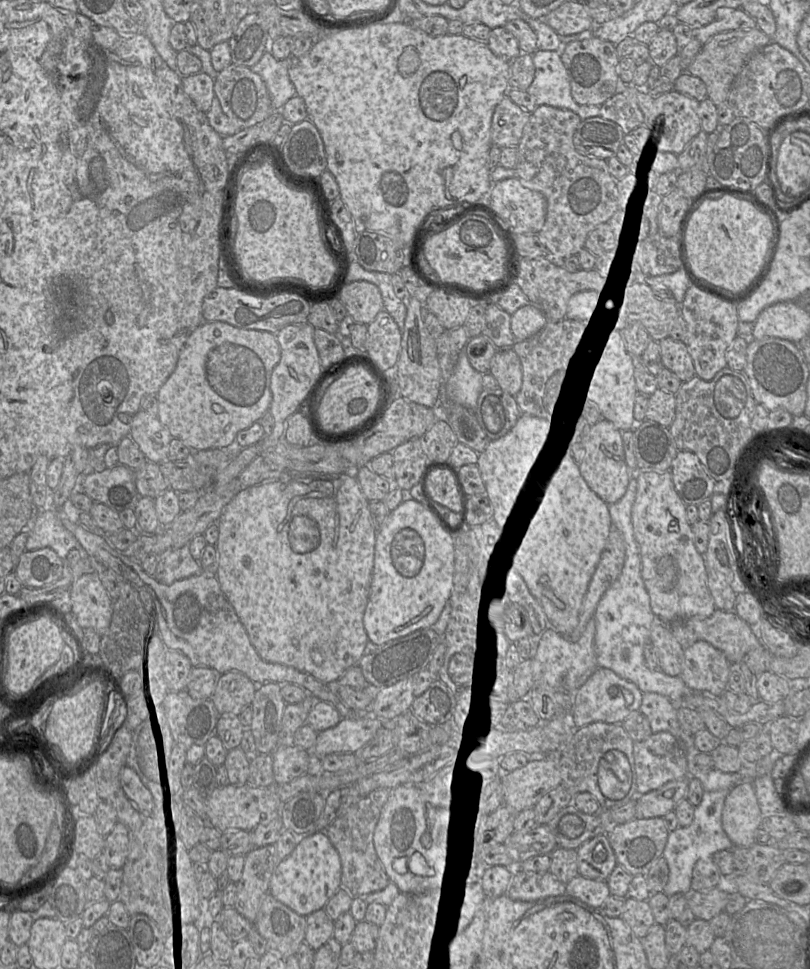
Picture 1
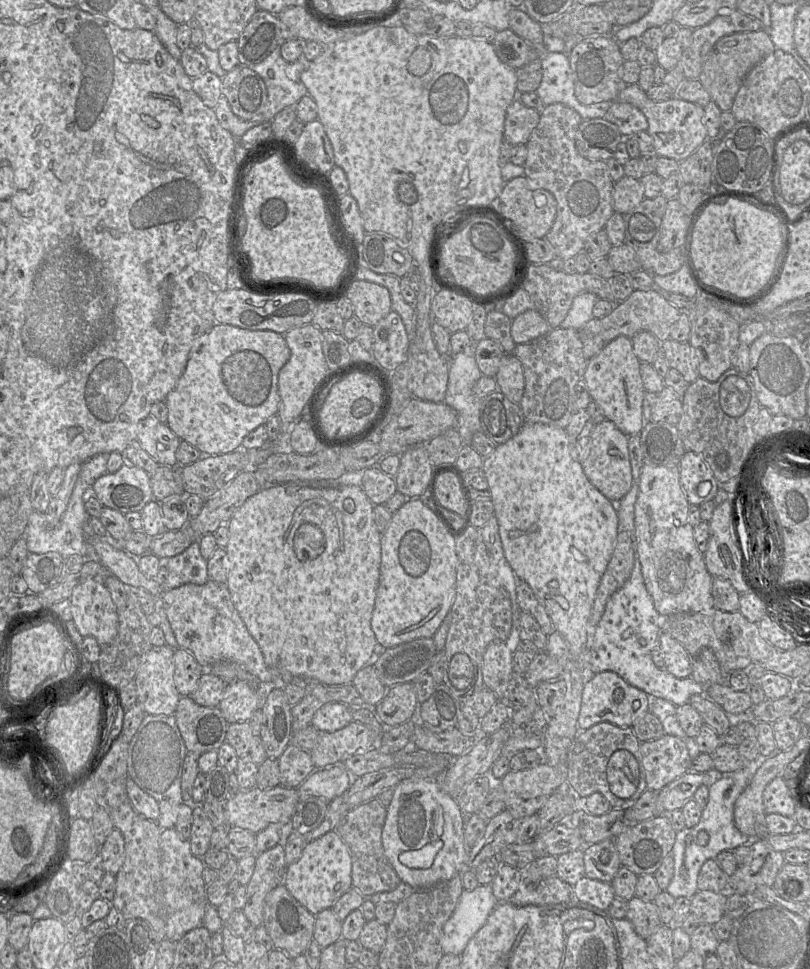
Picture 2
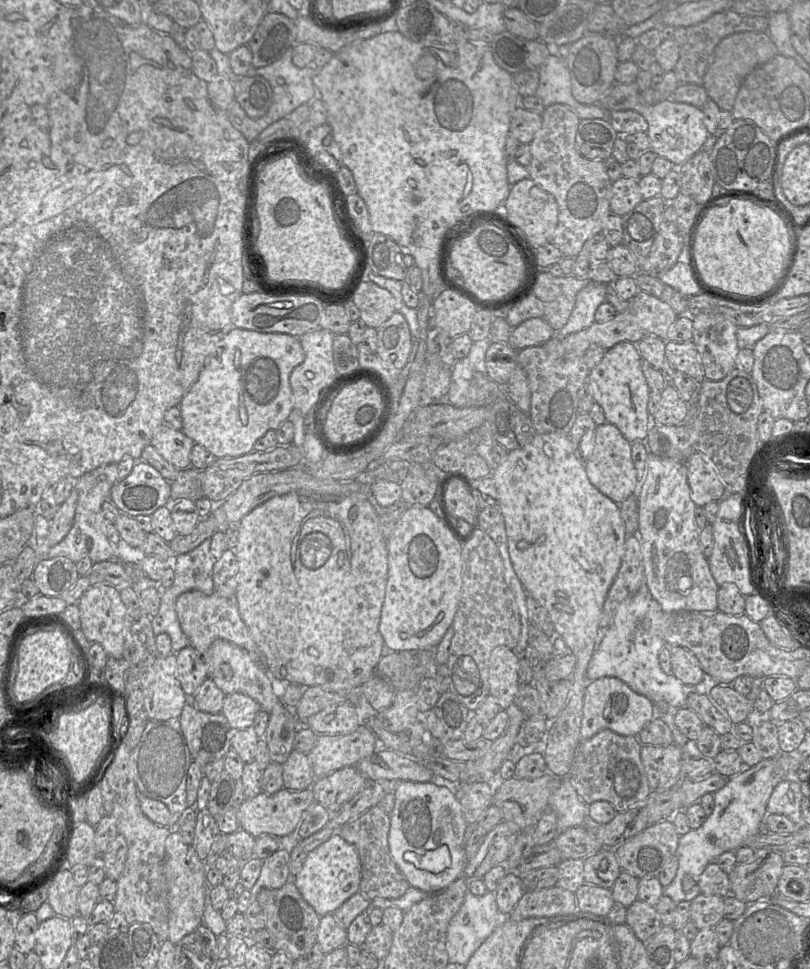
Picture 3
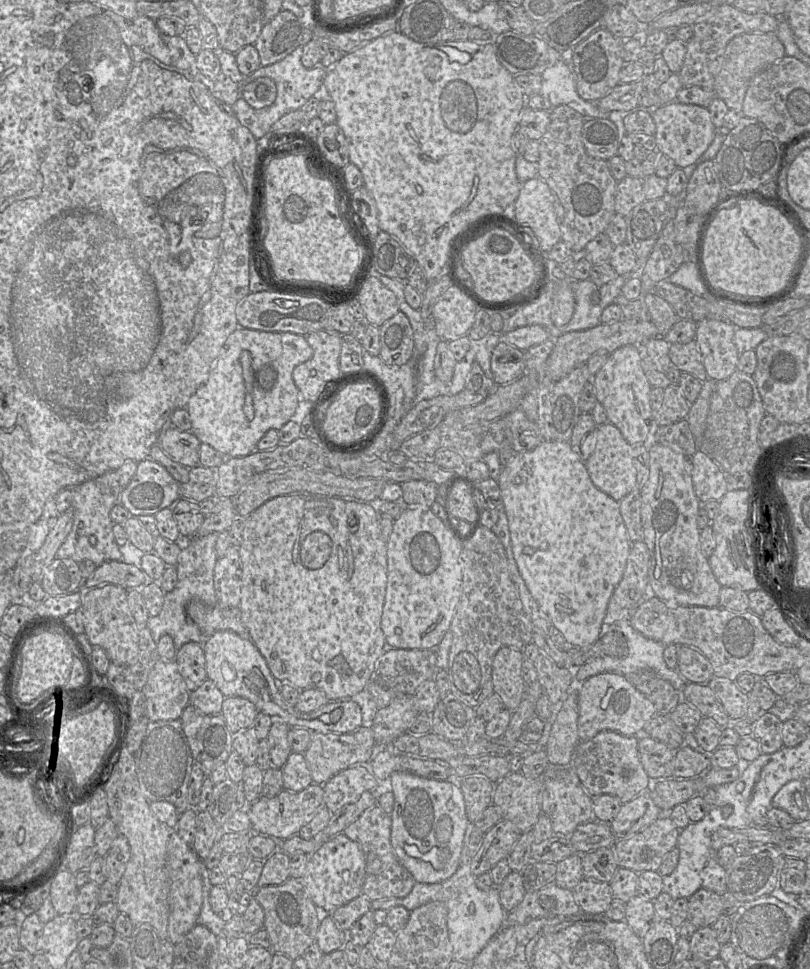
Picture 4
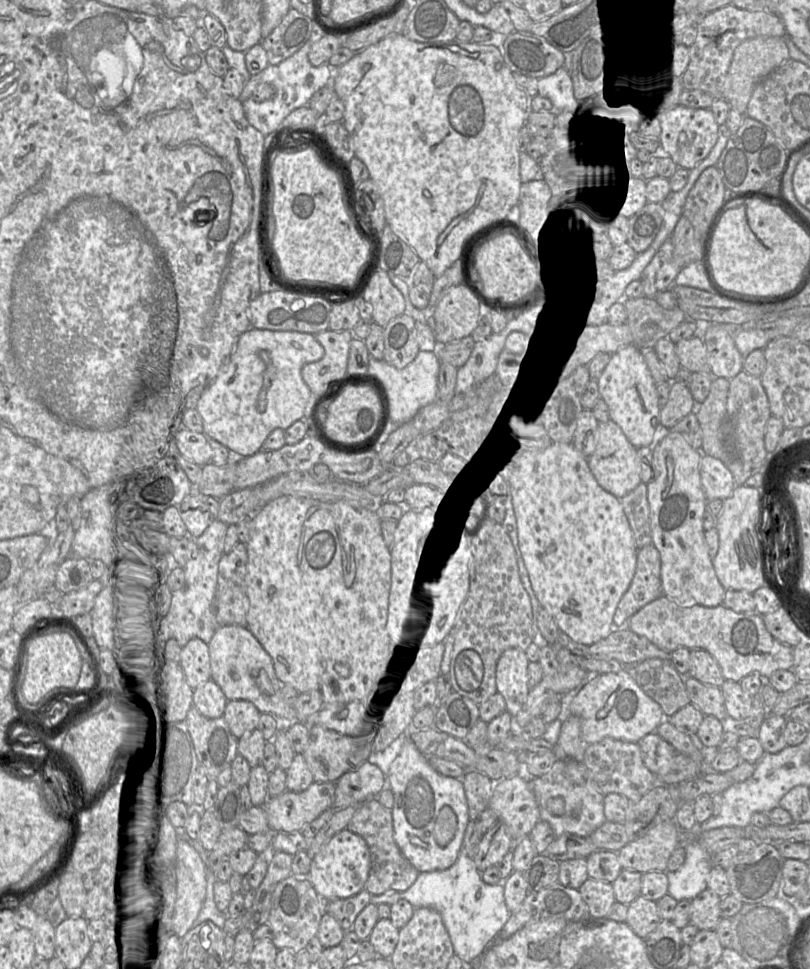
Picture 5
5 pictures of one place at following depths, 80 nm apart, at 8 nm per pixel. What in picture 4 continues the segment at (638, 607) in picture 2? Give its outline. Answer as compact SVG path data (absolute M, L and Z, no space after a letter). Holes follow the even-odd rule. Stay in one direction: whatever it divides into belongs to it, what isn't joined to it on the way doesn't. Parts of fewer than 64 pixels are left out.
M632 612L623 614L623 616L620 619L618 619L614 624L612 624L609 627L604 627L604 631L617 631L621 632L625 636L629 648L627 656L625 657L603 656L592 659L591 661L582 665L578 669L574 670L575 682L584 682L585 680L588 680L589 678L601 673L619 673L621 675L626 676L641 669L652 669L661 678L670 682L675 689L683 691L687 682L679 674L678 671L669 669L663 659L663 653L666 645L661 642L649 639L646 636L639 633L638 631L636 631L631 626L631 618L632 618Z

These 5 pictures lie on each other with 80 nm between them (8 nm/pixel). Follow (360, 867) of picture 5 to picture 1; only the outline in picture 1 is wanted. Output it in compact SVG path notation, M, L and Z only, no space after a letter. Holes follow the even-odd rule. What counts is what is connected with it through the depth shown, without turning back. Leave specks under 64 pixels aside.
M315 831L307 835L276 867L270 881L269 893L297 914L307 917L323 909L328 900L341 888L341 874L342 867L338 851L324 831Z

